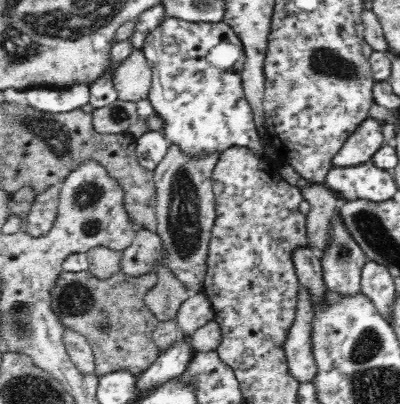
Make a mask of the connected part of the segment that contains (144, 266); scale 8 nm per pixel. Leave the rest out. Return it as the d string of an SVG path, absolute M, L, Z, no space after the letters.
M136 226L132 244L121 251L119 271L126 276L142 276L156 272L157 260L161 257L161 242L157 234L144 227Z

